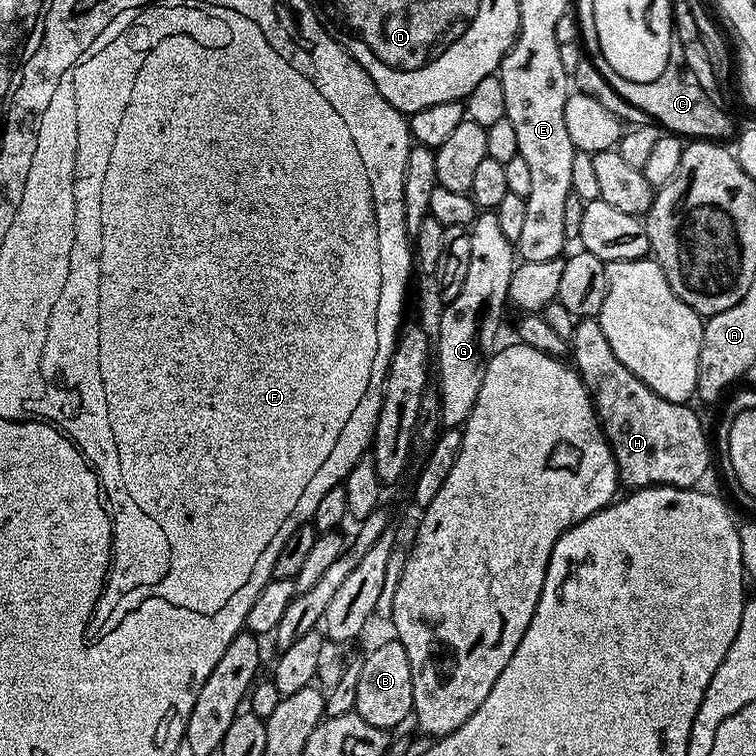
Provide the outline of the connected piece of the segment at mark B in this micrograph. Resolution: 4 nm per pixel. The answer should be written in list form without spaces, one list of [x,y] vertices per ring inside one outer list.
[[[389,638],[380,644],[359,665],[358,698],[355,713],[361,716],[370,726],[378,726],[385,730],[393,730],[404,719],[413,715],[412,711],[412,675],[410,674],[410,658],[406,658],[406,650],[399,640]]]

